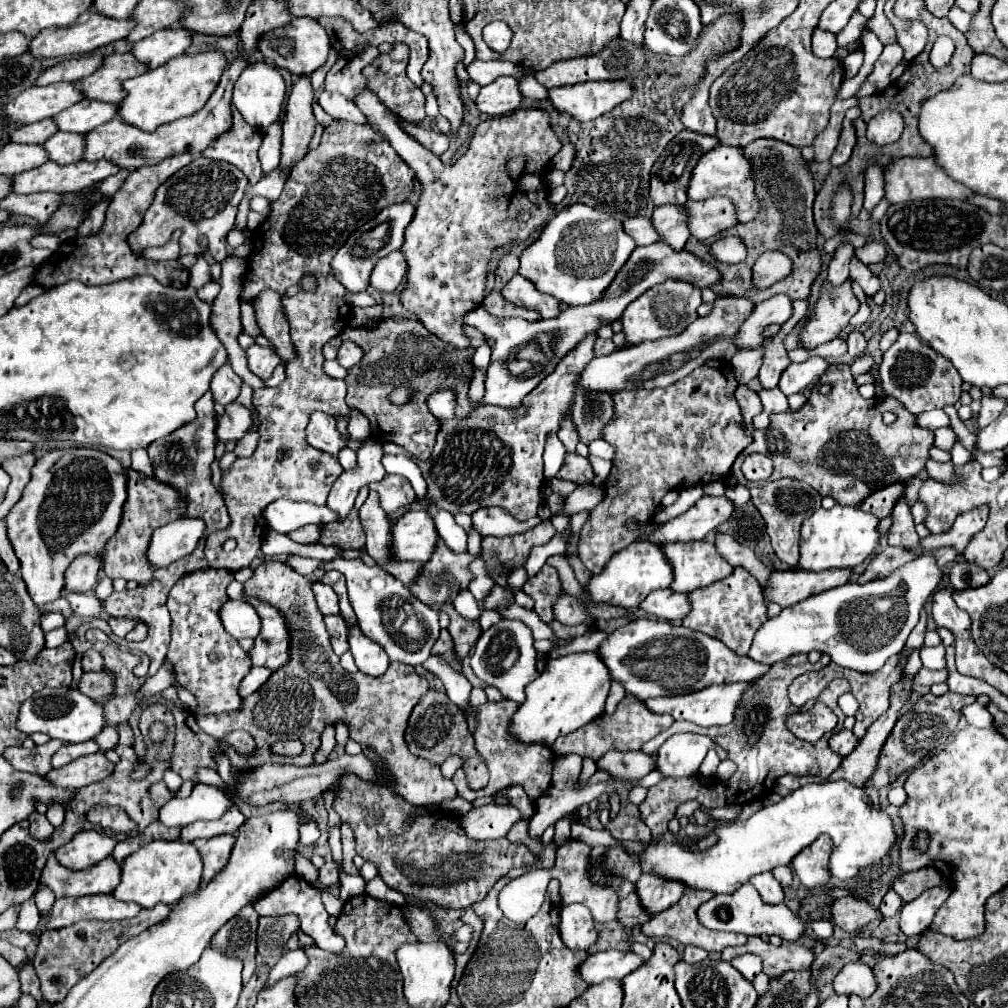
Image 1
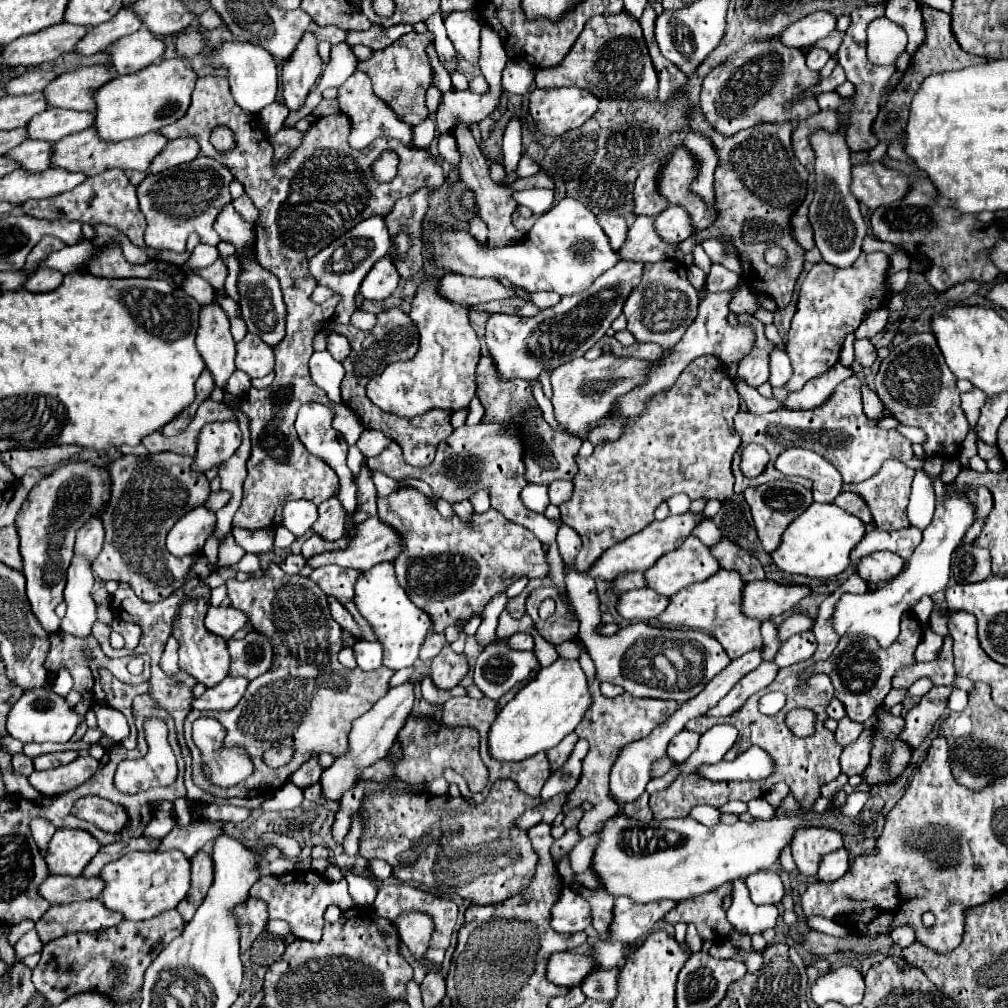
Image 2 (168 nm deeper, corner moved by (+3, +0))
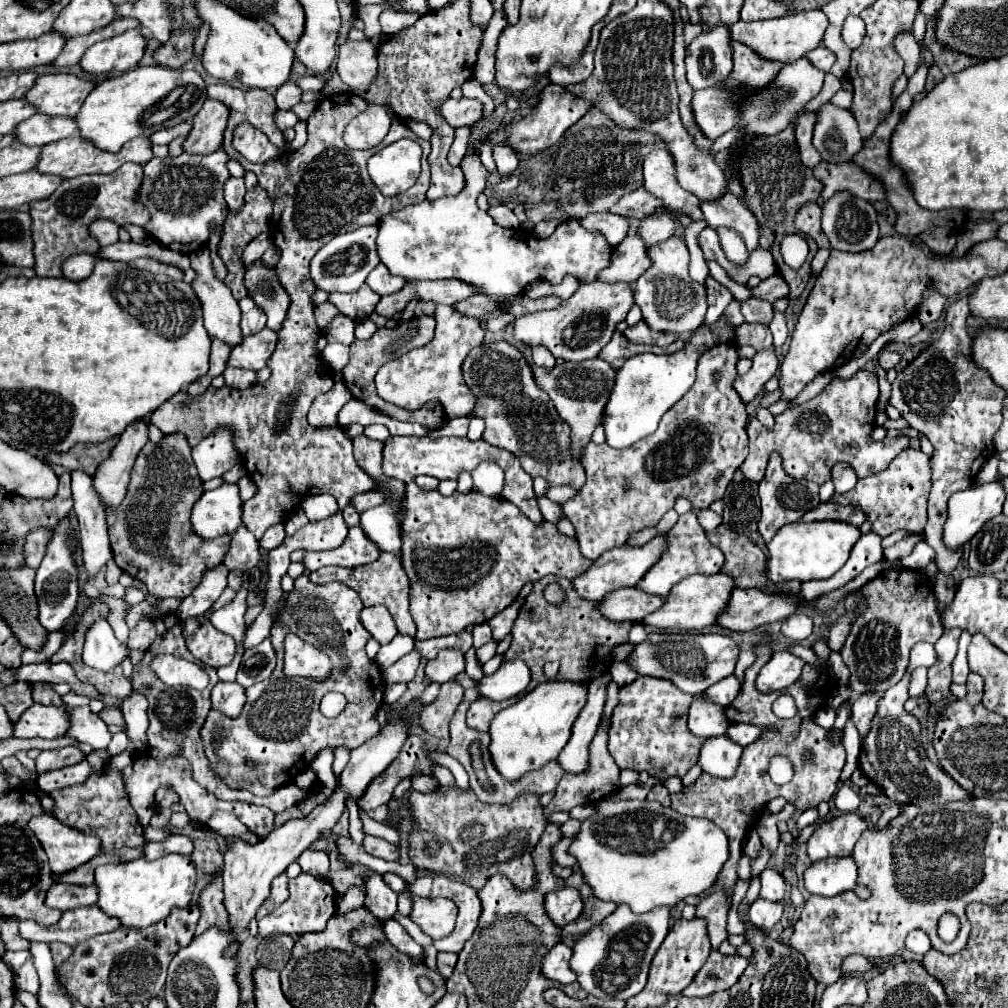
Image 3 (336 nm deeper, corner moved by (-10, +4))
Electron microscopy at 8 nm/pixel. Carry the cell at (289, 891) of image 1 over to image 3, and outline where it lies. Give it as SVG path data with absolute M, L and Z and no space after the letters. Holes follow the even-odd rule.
M301 872L297 878L289 880L289 898L271 914L259 920L259 936L273 936L273 934L289 934L299 936L305 932L321 932L327 926L327 920L335 914L335 890L323 878L311 876Z

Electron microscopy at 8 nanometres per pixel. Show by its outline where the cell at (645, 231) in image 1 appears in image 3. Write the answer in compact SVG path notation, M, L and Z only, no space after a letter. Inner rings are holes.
M611 212L589 214L581 220L581 226L585 226L585 230L595 230L603 234L607 242L611 242L611 246L617 246L619 242L623 242L623 238L627 236L627 228L629 228L627 218L611 214Z

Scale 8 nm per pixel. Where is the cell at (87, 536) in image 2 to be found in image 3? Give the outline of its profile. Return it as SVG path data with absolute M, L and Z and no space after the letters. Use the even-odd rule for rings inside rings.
M141 418L139 422L129 424L127 430L121 434L117 446L113 448L111 456L93 474L93 486L101 496L103 504L117 506L125 498L129 472L135 464L139 450L149 440L147 426L149 426L149 418Z

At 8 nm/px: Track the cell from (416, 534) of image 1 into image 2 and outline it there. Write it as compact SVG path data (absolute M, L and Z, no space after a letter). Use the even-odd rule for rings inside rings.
M374 516L356 526L356 536L350 538L348 548L312 556L308 560L308 566L318 568L326 564L338 564L366 572L378 562L394 562L398 554L402 554L402 542L398 542L398 534L394 534L394 530L386 526L386 522Z

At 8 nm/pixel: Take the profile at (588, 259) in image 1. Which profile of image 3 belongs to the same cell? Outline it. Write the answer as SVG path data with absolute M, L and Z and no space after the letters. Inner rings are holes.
M473 150L465 156L461 168L467 184L457 196L425 200L403 210L395 210L395 214L387 214L379 220L377 254L393 276L401 276L405 280L455 278L469 282L477 292L503 300L497 310L481 318L481 322L485 322L489 316L507 314L509 302L523 294L525 286L533 280L541 278L551 284L559 284L565 274L571 274L581 282L595 282L597 272L609 266L613 246L601 234L585 230L579 220L559 224L547 240L519 228L497 226L493 218L475 204L477 196L485 188L489 172Z

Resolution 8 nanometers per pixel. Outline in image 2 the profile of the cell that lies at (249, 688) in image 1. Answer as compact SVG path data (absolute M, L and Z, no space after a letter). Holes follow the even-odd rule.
M228 676L218 686L208 688L200 698L194 698L192 708L194 710L230 710L244 696L246 688L248 688L246 678Z

